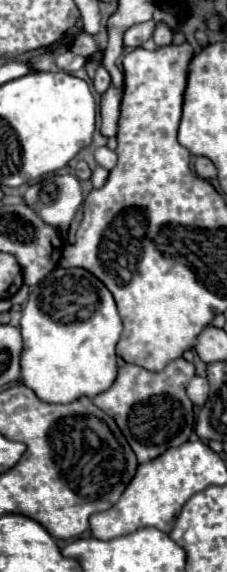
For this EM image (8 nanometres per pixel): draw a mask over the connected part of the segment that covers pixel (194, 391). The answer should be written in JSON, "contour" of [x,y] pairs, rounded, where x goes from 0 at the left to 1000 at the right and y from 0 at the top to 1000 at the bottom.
{"contour":[[[850,659],[824,673],[824,691],[850,701],[850,708],[894,708],[921,691],[921,670],[903,666],[903,659]]]}

